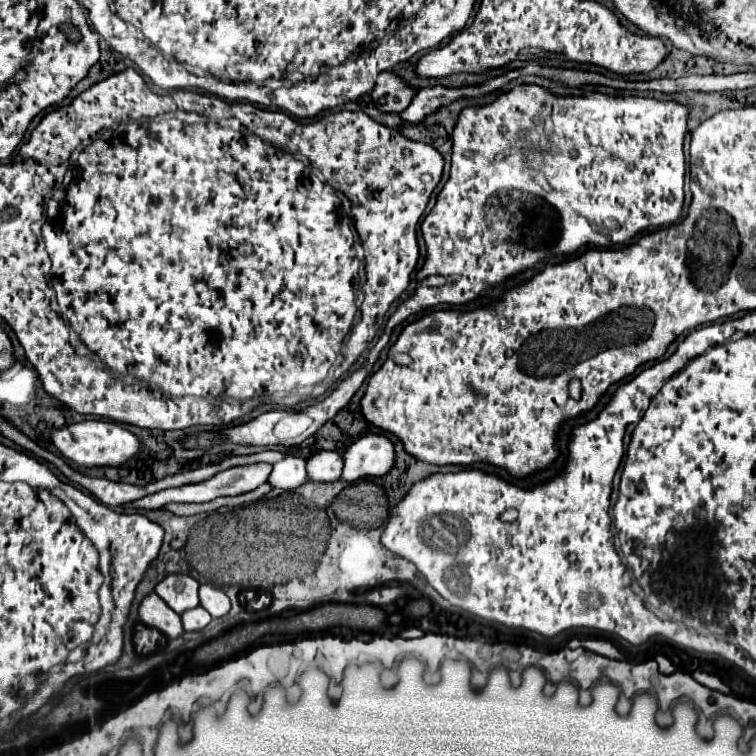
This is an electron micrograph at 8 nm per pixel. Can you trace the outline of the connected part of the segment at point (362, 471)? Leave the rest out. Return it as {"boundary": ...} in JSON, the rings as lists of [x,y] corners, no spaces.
{"boundary":[[[366,434],[344,452],[342,480],[354,482],[364,476],[384,476],[394,468],[394,442],[384,434]]]}

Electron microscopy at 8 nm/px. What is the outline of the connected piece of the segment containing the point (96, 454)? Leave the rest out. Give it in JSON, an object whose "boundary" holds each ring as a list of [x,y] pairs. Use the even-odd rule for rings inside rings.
{"boundary":[[[106,420],[78,422],[78,424],[64,426],[60,430],[54,430],[52,442],[62,452],[62,456],[66,456],[68,460],[72,460],[80,466],[90,466],[90,468],[120,466],[142,450],[142,440],[136,434],[132,434],[130,430],[126,430],[114,422],[106,422]]]}

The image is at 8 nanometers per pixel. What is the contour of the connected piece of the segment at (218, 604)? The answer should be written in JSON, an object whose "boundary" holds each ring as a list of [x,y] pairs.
{"boundary":[[[210,584],[200,586],[200,606],[206,608],[214,618],[222,618],[230,612],[230,600],[228,596]]]}

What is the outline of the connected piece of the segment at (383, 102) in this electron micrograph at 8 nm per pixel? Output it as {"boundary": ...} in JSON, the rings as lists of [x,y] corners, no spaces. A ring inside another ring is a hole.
{"boundary":[[[382,72],[376,80],[376,88],[372,90],[372,98],[384,112],[402,112],[416,92],[418,90],[404,82],[398,74]]]}

